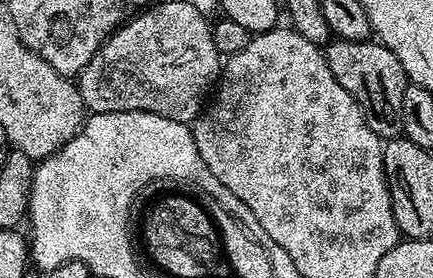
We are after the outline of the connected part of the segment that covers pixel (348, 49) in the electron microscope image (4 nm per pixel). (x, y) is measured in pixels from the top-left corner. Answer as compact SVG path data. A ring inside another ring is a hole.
M338 38L328 43L324 56L334 78L357 100L369 128L384 141L398 139L403 133L402 103L409 81L397 56L375 40Z

